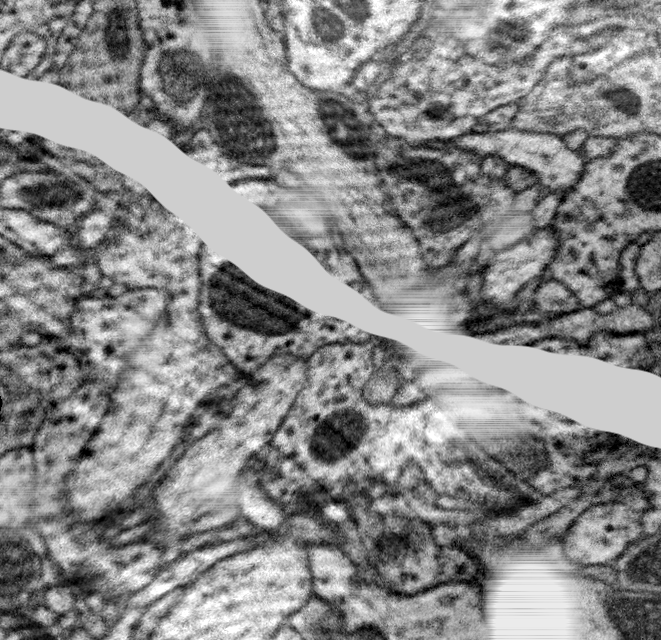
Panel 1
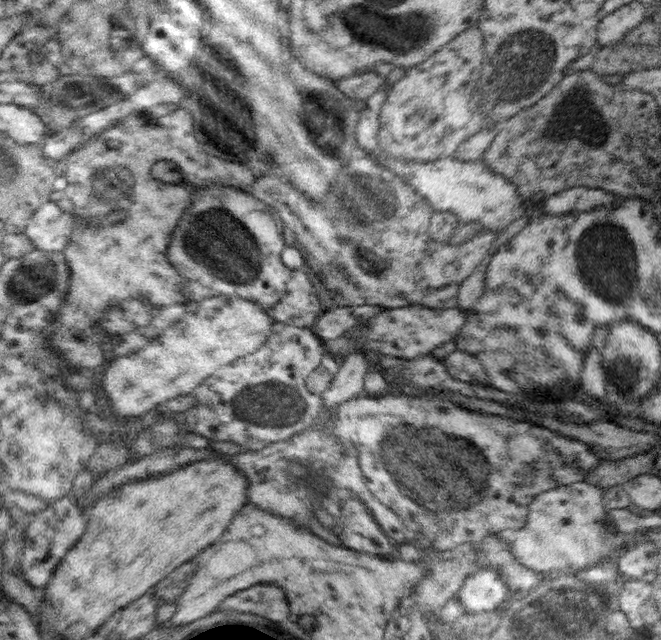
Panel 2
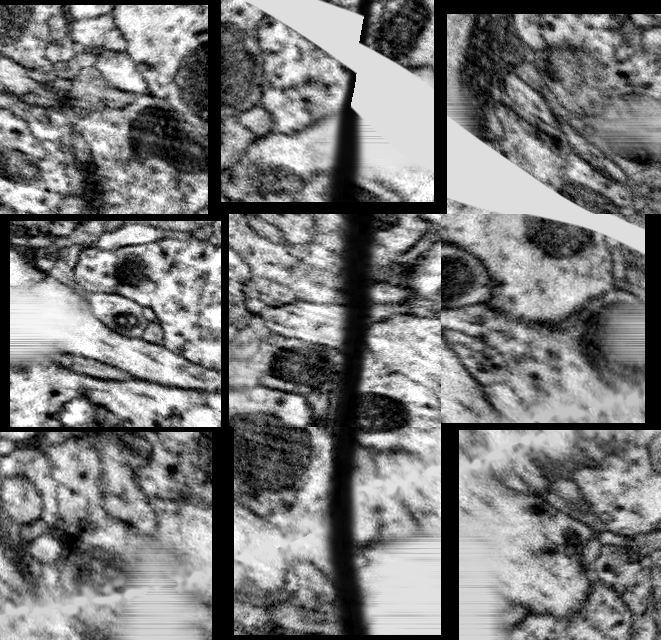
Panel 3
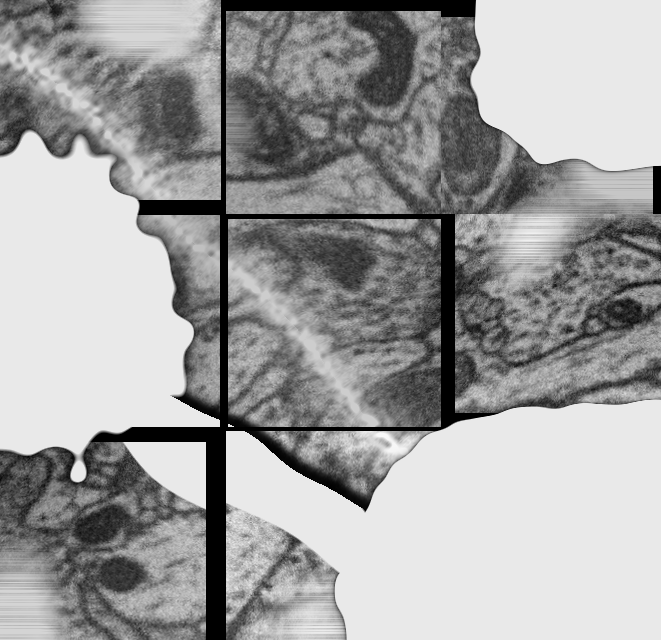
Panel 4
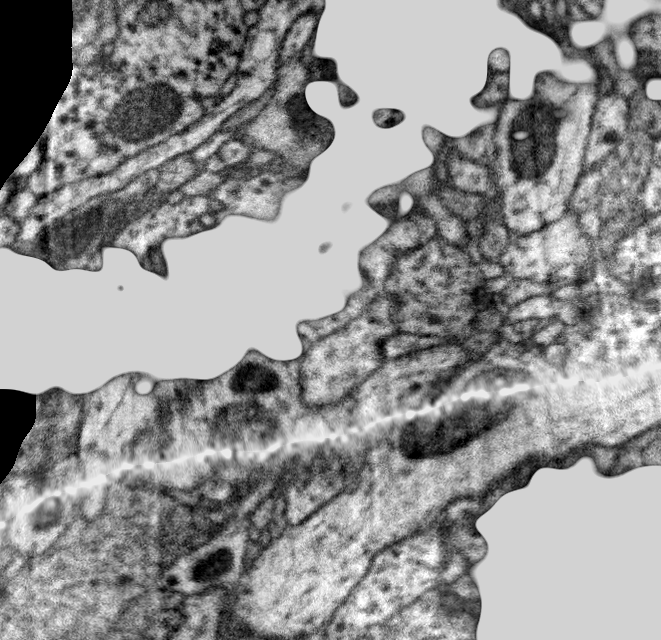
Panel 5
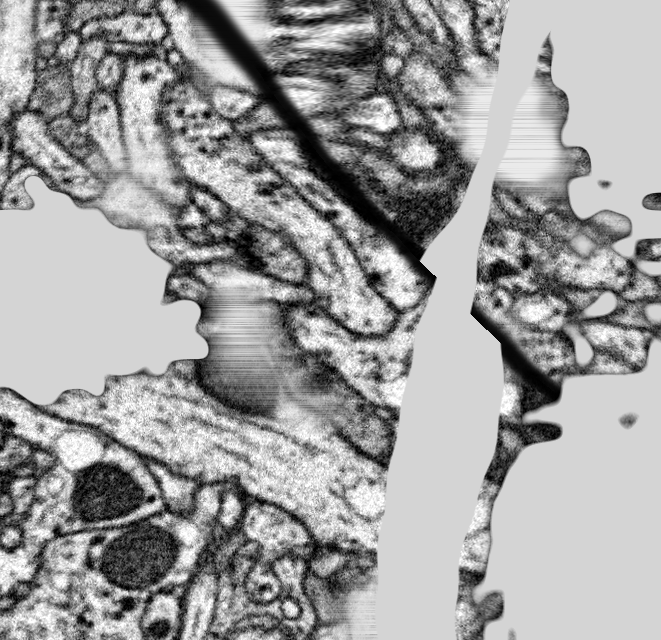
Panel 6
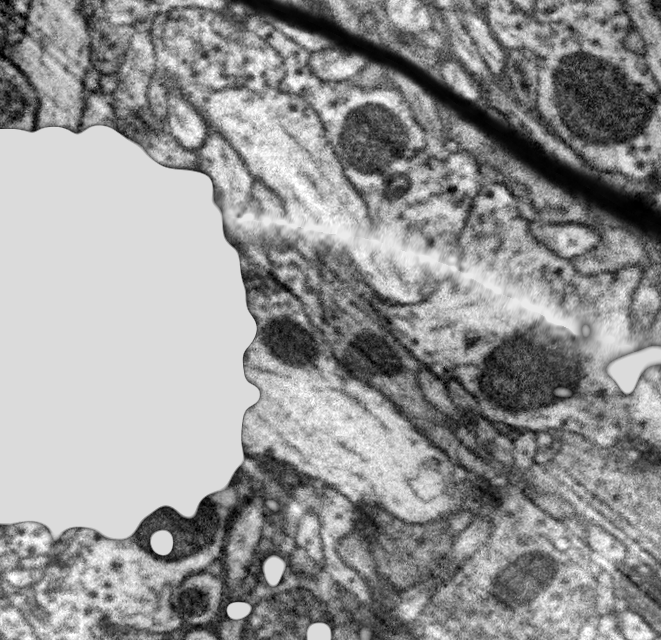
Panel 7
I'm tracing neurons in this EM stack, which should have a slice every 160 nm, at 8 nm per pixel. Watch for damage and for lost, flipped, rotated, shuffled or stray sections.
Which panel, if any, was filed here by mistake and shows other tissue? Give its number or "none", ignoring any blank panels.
none

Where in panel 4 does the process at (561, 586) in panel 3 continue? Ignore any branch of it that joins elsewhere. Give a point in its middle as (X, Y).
(180, 571)

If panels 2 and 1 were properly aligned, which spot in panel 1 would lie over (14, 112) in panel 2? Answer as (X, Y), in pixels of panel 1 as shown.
(27, 215)

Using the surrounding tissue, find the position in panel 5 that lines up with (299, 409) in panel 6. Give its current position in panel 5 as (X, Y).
(387, 445)

